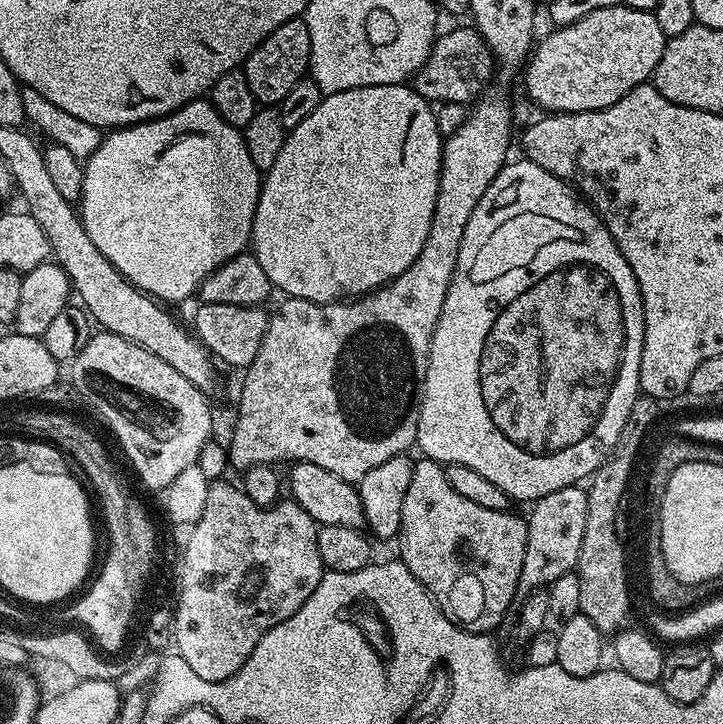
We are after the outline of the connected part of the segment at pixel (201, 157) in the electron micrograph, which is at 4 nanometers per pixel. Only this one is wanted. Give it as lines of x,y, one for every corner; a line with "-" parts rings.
211,99
192,100
171,112
169,116
157,116
154,120
143,120
140,124
130,124
127,128
109,131
101,139
98,148
88,156
87,160
83,161
82,167
84,177
78,201
78,215
86,234
90,234
90,242
98,246
100,253
120,271
125,280
130,281
134,287
157,301
167,302
166,300
184,300
187,296
195,297
199,293
200,283
211,272
218,266
230,262
230,258
240,255
249,247
252,238
252,223
260,197
262,174
258,166
254,166
254,162
251,161
250,150
246,150
243,131
230,126
230,122
226,122
226,118
218,114

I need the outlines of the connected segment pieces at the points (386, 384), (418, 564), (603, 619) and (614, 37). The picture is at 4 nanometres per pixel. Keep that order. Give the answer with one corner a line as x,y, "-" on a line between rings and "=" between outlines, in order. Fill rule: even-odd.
487,96
477,99
471,105
462,126
458,126
458,130
454,130
454,134
450,134
444,140
444,153
438,178
438,198
434,206
434,218
430,222
430,234
426,234
426,246
422,246
422,254
414,258
412,265
402,274
398,274
398,278
394,278
389,284
384,284
362,296
335,304
319,304
288,298
283,301
285,304
276,313
273,311
269,315
268,329
262,338
262,346
258,354
254,354
254,362
250,362
242,372
244,385
240,388
240,417
236,420
236,429
232,432
232,446
230,445
230,464
233,469
236,467
237,470
243,470
255,464
275,465
276,460
314,462
314,466
322,466
322,470
330,470
330,474
338,474
338,478
358,482
366,474
370,474
374,466
382,466
382,462
390,462
390,458
405,455
409,451
408,447
411,449
415,445
430,342
438,326
438,318
442,314
442,302
446,302
446,290
450,290
450,282
454,278
454,266
458,262
458,246
462,246
462,234
466,234
466,222
470,222
470,214
474,214
474,206
482,202
482,194
486,194
490,182
502,171
509,159
508,143
512,140
512,108
504,96
=
420,458
413,463
412,473
410,474
410,487
406,490
406,498
402,501
402,526
400,527
400,535
398,537
398,545
400,544
399,559
408,567
410,574
414,574
414,578
418,582
422,582
425,590
432,595
432,599
440,605
442,614
446,614
446,618
450,618
450,622
454,622
458,627
464,628
468,632
491,633
491,628
496,628
504,620
504,615
508,612
512,600
517,599
516,591
518,590
518,578
522,574
522,558
526,558
526,534
528,533
528,525
525,517
515,516
512,510
503,512
502,510
486,510
486,506
478,506
474,502
469,502
467,498
462,498
462,494
454,491
454,486
450,486
450,482
444,473
445,465
437,464
435,460
=
651,398
637,399
636,405
630,410
630,418
618,438
618,442
612,448
612,455
605,460
604,465
593,472
590,483
587,485
588,501
586,502
586,534
582,534
582,550
580,551
580,562
578,565
578,575
581,582
581,604
580,612
598,626
598,630
605,634
615,634
629,623
624,617
625,594
623,569
621,568
620,545
616,542
613,532
613,521
621,518
620,503
624,500
624,491
628,488
628,479
632,476
632,463
636,460
636,451
640,448
640,443
644,440
644,431
648,428
648,423
656,416
657,401
=
618,2
614,6
606,6
606,10
594,10
594,14
586,14
586,18
578,18
578,22
574,22
565,28
556,28
545,38
544,41
537,43
530,53
530,59
527,61
526,69
528,73
524,76
524,84
528,87
528,96
532,100
537,100
544,107
545,113
553,112
589,112
590,110
602,110
609,108
614,102
618,102
618,98
622,98
630,90
634,90
634,86
645,83
655,73
658,62
662,58
662,50
664,49
666,38
662,34
662,30
658,27
658,18
655,12
643,12
642,10
634,10
628,8
623,2

